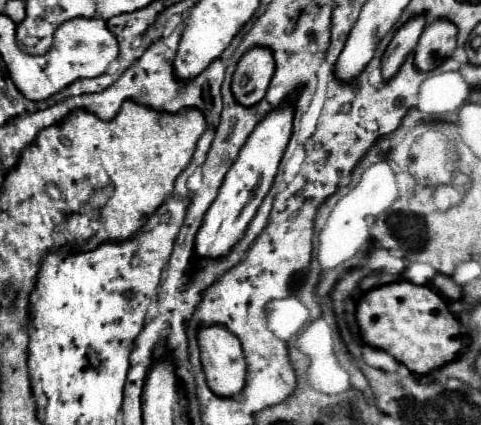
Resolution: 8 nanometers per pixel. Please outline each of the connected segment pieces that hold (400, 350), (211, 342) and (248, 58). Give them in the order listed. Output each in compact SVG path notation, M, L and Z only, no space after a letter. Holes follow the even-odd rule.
M401 281L365 293L357 303L357 323L367 345L387 351L411 373L419 375L427 375L429 371L457 359L463 347L457 317L451 313L447 301L429 285Z
M213 325L213 327L205 327L199 331L199 349L201 349L201 363L203 363L209 389L219 397L239 395L245 387L245 375L247 375L247 365L245 365L239 339L225 327Z
M255 47L247 51L237 63L231 81L231 91L235 101L243 107L251 107L259 103L259 99L263 99L263 95L267 93L273 73L275 73L275 61L269 49ZM245 77L247 77L247 85L241 85Z

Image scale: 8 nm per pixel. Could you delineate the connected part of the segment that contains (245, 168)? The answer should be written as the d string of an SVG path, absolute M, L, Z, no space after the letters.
M283 103L279 109L271 111L249 135L247 143L239 151L237 161L227 171L225 181L219 189L219 195L207 209L203 223L195 235L195 249L193 249L193 257L191 257L193 263L197 263L201 259L227 257L231 253L231 249L235 247L235 243L243 237L243 233L245 233L247 225L251 223L255 211L259 209L263 197L271 189L279 161L289 143L291 129L293 129L293 105Z

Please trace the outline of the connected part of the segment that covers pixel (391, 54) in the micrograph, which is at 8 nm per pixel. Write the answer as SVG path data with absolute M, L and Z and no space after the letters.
M419 15L419 17L413 17L411 21L407 21L403 27L399 27L395 31L389 47L385 49L385 53L381 57L383 81L389 81L399 71L399 67L403 65L407 55L415 49L423 27L425 27L425 17Z

